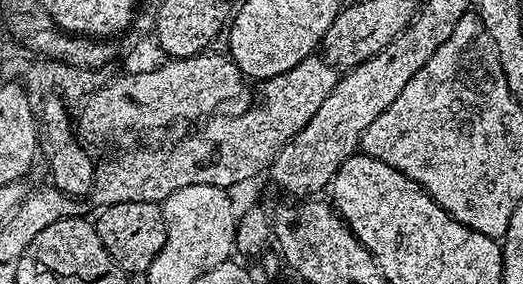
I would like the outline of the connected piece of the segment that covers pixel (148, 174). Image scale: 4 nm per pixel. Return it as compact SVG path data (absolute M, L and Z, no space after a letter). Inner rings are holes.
M311 57L300 61L288 73L280 73L276 77L265 80L261 84L263 99L255 107L242 111L239 115L222 115L215 113L201 124L199 131L191 133L187 139L178 143L175 151L130 151L111 163L99 162L94 169L94 184L88 196L89 202L95 203L95 208L111 207L117 203L128 201L140 201L141 203L161 204L176 189L184 189L188 185L212 185L223 189L231 189L237 183L246 183L254 179L258 174L265 172L273 163L275 157L316 117L316 109L324 105L324 97L332 93L334 86L338 84L340 75L322 57Z

